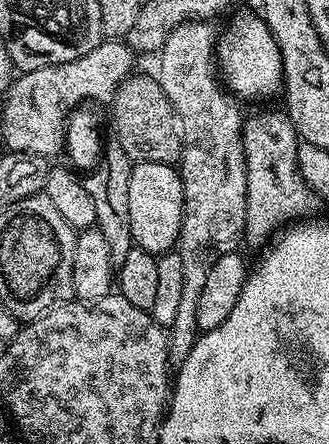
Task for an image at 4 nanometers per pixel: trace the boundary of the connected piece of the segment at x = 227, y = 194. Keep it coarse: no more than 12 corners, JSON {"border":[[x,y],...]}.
{"border":[[185,21],[156,76],[182,124],[184,292],[171,362],[200,336],[212,263],[246,235],[243,106],[219,34]]}

